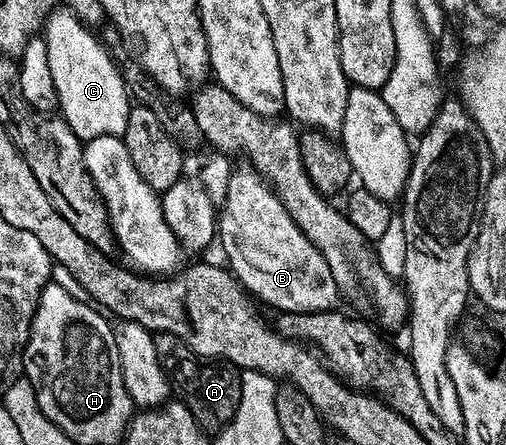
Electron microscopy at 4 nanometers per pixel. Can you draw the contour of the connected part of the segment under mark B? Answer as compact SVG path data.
M251 165L237 166L229 177L229 191L218 211L218 243L224 246L227 266L244 290L261 304L269 303L276 309L307 309L326 311L337 306L338 288L326 257L307 239L286 211L286 205L277 197L272 186Z

